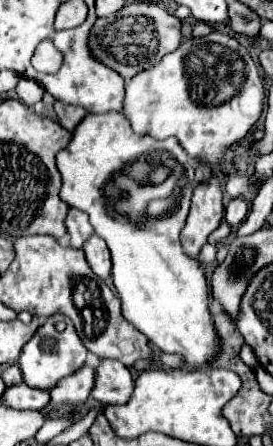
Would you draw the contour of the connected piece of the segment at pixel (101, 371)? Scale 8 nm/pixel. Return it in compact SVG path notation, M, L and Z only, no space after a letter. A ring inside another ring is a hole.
M101 359L95 369L95 385L91 397L99 403L125 403L133 391L133 377L123 363L115 359Z

